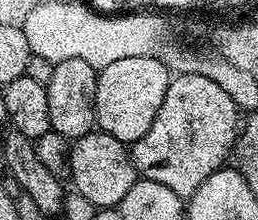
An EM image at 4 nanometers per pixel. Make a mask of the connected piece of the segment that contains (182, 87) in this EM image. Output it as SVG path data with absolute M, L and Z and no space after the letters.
M184 72L172 79L169 90L165 90L165 102L161 102L161 110L157 110L157 118L153 118L153 126L137 143L130 145L131 161L135 164L136 173L144 180L161 182L161 186L169 186L173 194L189 198L209 178L211 174L228 163L227 155L232 155L237 144L237 125L241 120L240 109L236 108L233 98L200 72Z

